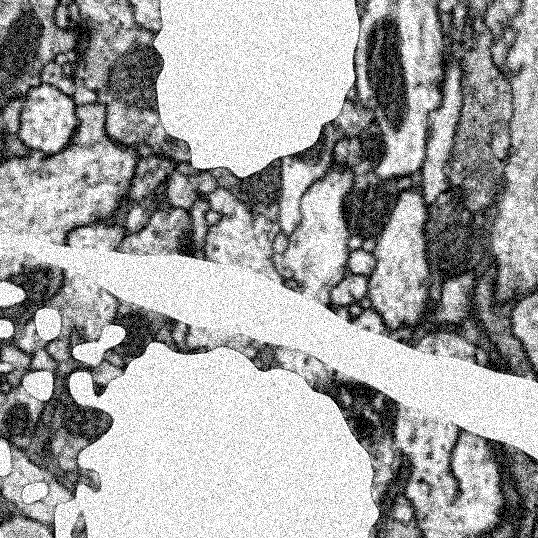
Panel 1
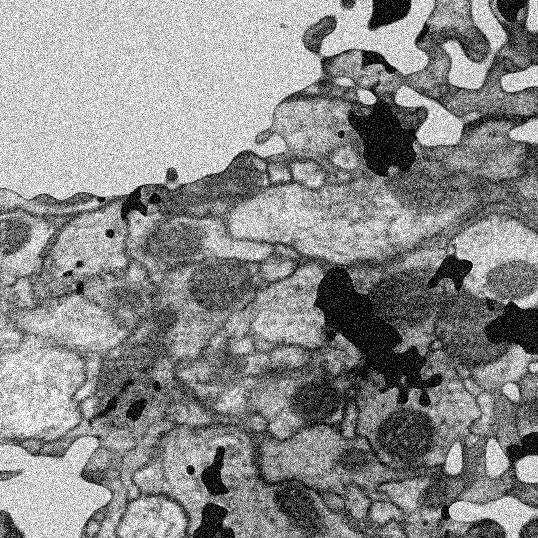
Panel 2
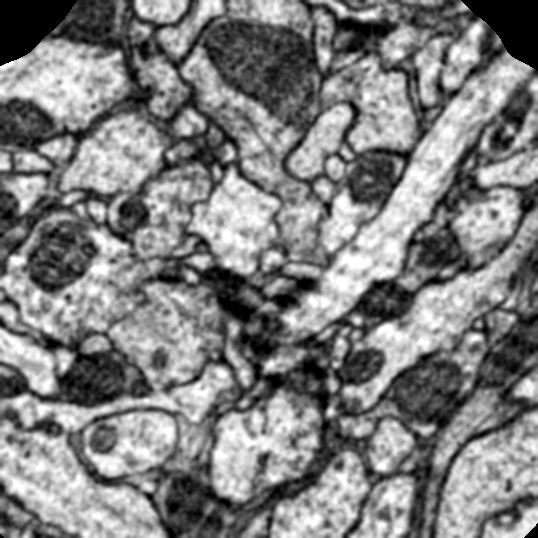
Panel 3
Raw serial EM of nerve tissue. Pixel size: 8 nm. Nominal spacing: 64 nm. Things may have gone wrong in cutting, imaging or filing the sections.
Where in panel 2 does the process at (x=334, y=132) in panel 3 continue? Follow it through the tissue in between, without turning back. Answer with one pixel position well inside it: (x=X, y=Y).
(x=69, y=322)

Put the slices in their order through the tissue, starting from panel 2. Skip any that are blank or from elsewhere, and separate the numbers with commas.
2, 1, 3

